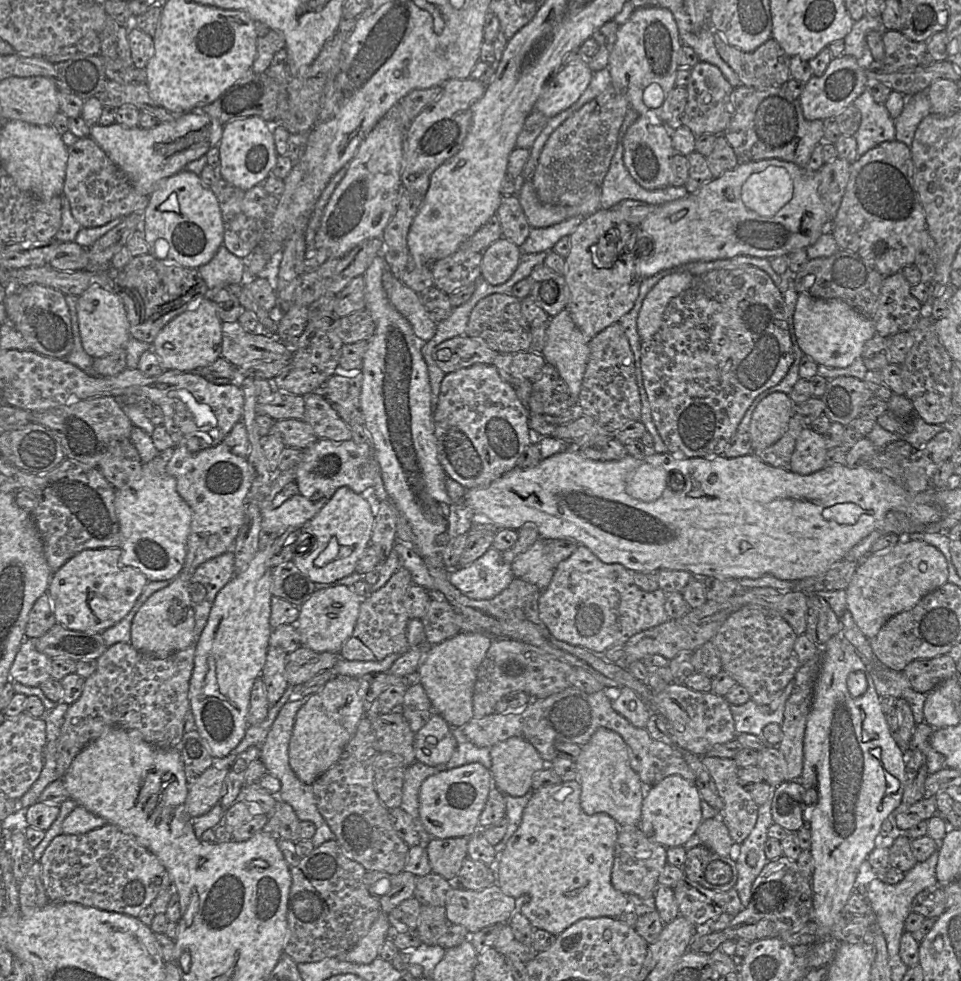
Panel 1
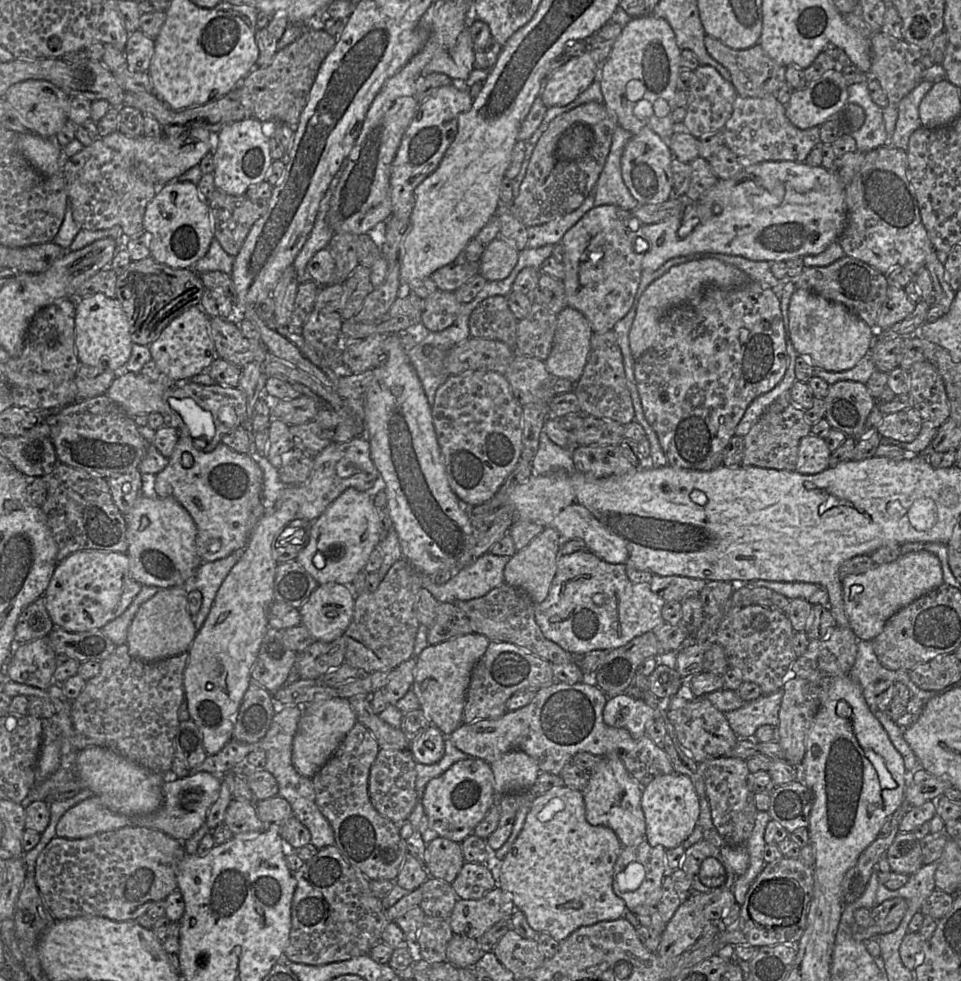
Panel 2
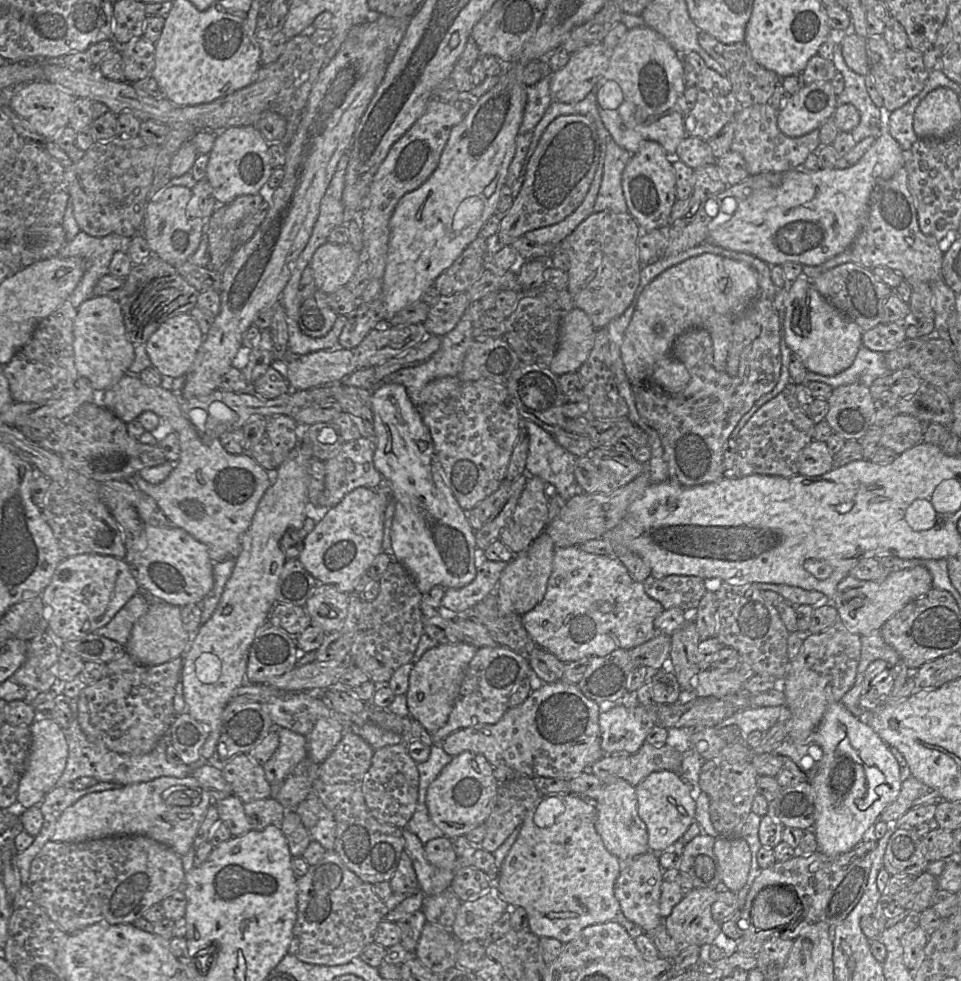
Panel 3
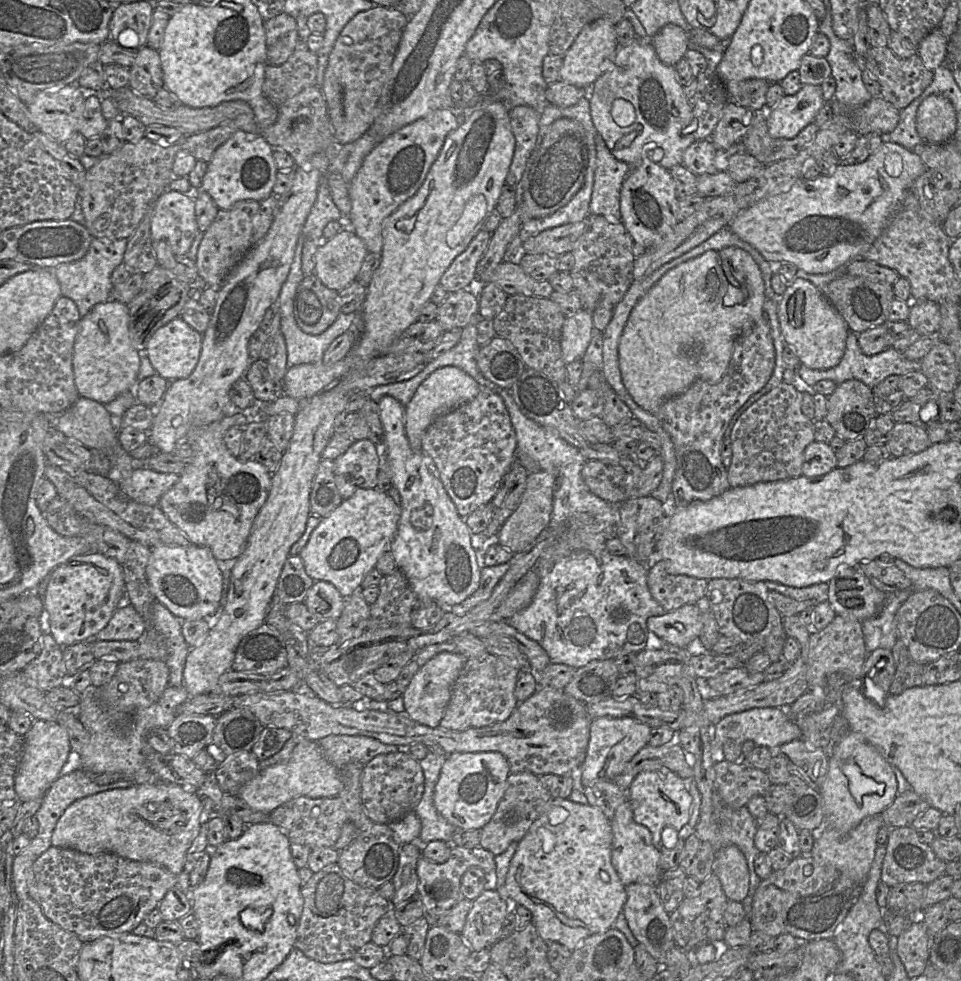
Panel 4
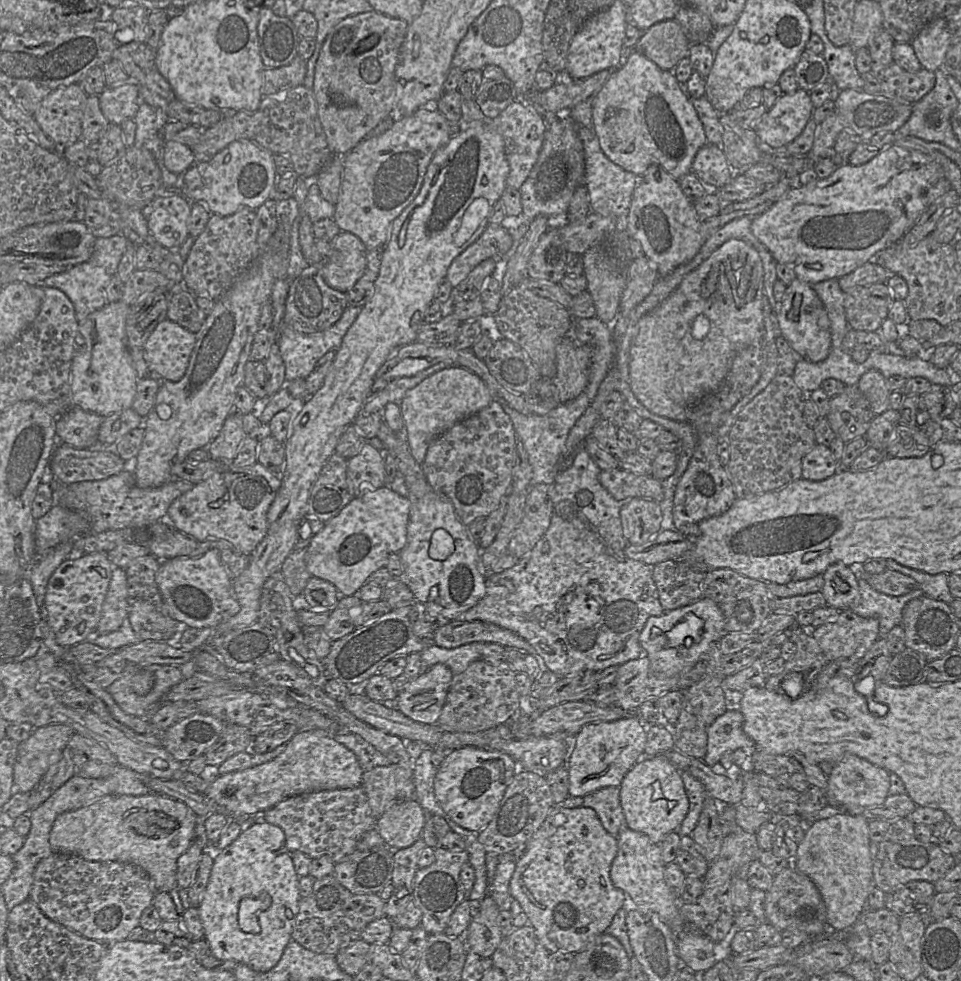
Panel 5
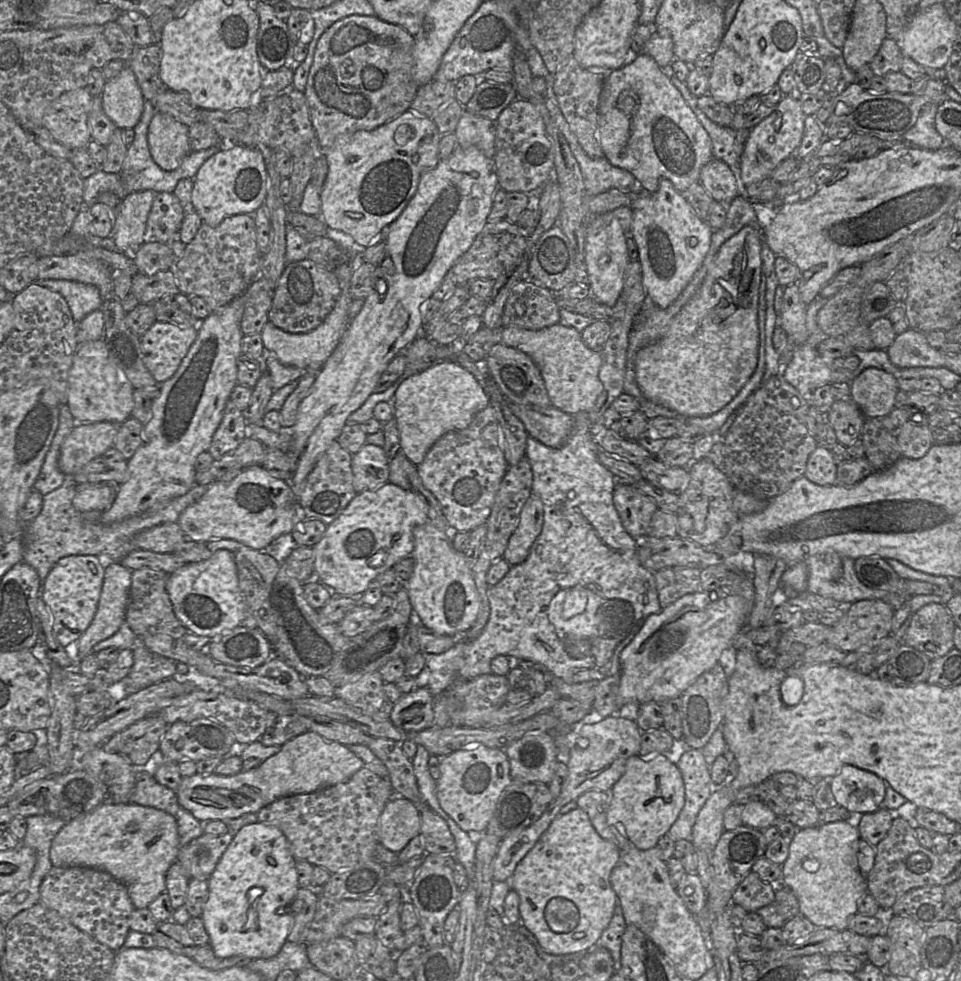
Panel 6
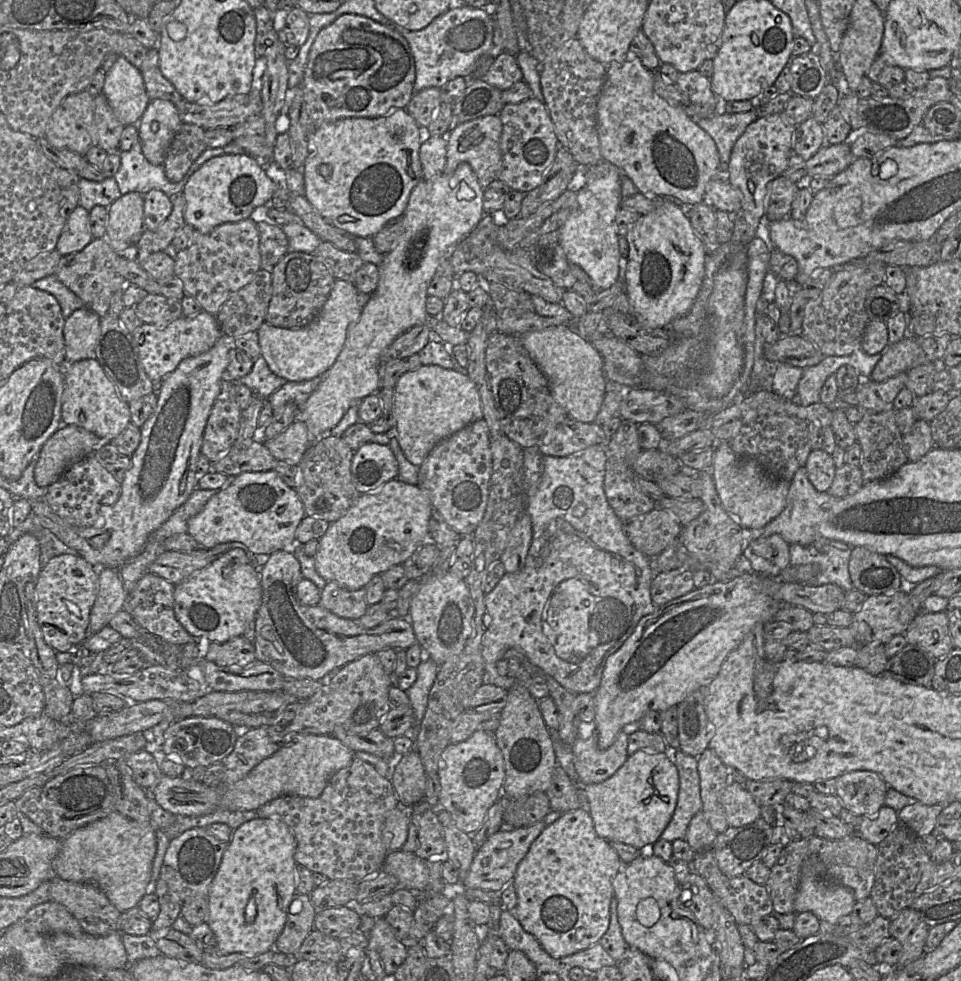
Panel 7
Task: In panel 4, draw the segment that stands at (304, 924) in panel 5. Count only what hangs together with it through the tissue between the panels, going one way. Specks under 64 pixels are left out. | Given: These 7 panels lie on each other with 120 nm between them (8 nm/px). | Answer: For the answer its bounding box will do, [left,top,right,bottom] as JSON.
[294,863,394,963]

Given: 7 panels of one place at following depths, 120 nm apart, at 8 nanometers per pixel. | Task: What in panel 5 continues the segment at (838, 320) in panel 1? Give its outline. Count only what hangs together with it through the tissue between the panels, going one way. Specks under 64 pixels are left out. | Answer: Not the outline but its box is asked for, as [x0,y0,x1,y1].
[777,278,831,362]

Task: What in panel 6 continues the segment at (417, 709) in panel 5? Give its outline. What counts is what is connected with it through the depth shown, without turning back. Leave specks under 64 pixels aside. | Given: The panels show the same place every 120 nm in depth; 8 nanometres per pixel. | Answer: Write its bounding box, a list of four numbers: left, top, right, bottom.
[389,688,434,731]

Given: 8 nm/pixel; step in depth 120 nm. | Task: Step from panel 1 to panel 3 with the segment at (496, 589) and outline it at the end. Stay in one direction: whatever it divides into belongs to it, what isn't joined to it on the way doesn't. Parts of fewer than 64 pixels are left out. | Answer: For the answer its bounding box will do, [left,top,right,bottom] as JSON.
[441,560,508,613]

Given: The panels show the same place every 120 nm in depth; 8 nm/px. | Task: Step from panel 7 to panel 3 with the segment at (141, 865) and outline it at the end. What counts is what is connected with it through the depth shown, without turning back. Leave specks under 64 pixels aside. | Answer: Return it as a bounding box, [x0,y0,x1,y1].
[51,777,213,856]

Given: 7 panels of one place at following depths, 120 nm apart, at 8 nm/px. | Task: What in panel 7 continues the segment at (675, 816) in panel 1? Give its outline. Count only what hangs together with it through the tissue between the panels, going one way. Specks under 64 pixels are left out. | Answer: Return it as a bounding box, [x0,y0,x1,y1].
[584,750,679,851]

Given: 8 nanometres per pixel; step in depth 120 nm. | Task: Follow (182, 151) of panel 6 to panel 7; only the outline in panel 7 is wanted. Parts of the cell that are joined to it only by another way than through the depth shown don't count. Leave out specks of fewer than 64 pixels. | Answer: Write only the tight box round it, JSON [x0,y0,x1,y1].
[137,100,181,165]

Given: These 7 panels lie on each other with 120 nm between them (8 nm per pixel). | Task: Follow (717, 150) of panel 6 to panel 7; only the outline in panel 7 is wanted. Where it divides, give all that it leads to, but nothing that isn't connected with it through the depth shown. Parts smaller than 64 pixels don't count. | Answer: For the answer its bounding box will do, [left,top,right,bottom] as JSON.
[691,108,758,173]

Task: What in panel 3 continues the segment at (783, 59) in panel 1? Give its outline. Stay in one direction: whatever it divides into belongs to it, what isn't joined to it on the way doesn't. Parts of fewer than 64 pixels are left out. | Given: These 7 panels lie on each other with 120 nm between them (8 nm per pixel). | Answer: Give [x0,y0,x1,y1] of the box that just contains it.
[698,31,781,106]

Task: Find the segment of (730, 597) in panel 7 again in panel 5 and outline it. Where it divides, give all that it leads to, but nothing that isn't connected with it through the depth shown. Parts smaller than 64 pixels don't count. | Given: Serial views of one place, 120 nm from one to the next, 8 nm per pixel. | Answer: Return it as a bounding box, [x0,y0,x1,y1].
[639,597,726,678]

